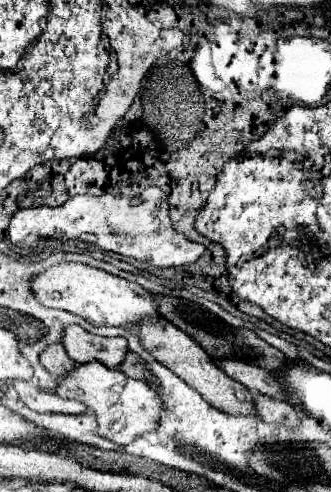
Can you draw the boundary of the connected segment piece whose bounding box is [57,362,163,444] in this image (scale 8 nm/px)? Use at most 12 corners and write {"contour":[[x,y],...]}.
{"contour":[[81,364],[57,392],[91,408],[97,432],[131,444],[157,430],[163,402],[145,380]]}

